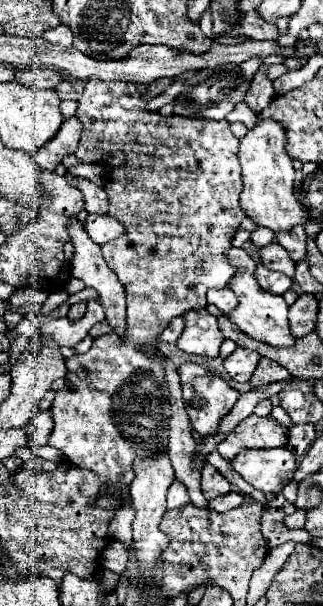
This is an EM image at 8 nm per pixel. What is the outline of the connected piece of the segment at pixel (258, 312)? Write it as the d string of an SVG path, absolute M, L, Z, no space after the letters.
M231 247L231 251L227 253L229 259L233 259L233 265L237 267L237 275L231 279L229 287L233 289L233 293L239 299L237 311L231 311L229 317L231 321L249 337L267 343L271 347L293 347L295 345L295 337L289 333L289 321L287 321L287 303L281 295L273 295L273 293L265 293L259 291L259 287L255 285L255 261L245 253L245 249L237 249Z

